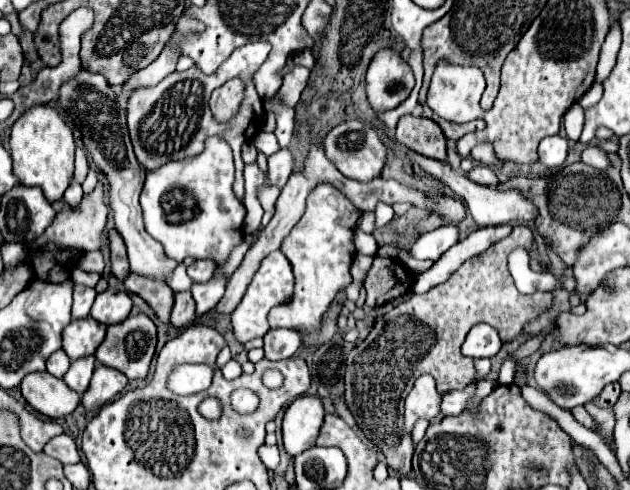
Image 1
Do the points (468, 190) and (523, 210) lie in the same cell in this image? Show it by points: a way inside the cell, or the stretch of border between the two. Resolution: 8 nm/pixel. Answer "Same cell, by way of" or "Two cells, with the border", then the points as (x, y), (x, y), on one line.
Same cell, by way of (495, 199)

